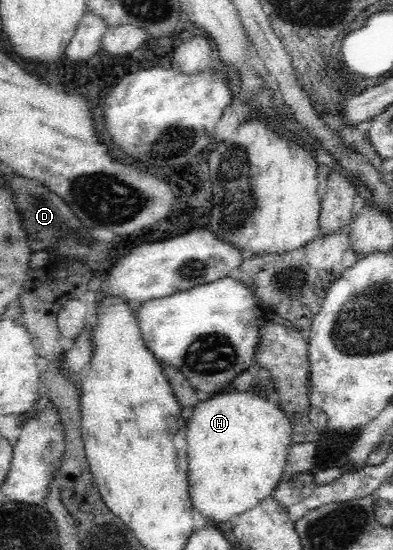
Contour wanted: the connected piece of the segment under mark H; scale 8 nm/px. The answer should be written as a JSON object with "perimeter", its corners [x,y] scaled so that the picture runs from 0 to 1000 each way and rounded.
{"perimeter":[[[580,700],[529,718],[522,729],[504,729],[491,749],[476,771],[478,875],[489,915],[529,945],[578,947],[590,936],[641,922],[667,902],[687,900],[705,885],[730,827],[748,811],[740,758],[712,731],[682,725],[662,700],[613,702],[611,707]]]}

